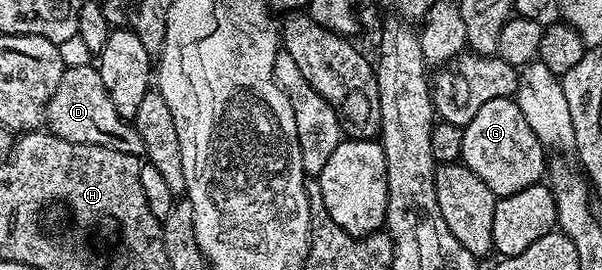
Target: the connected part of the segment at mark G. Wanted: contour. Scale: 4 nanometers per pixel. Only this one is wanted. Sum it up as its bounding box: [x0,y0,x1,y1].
[462,97,549,198]

